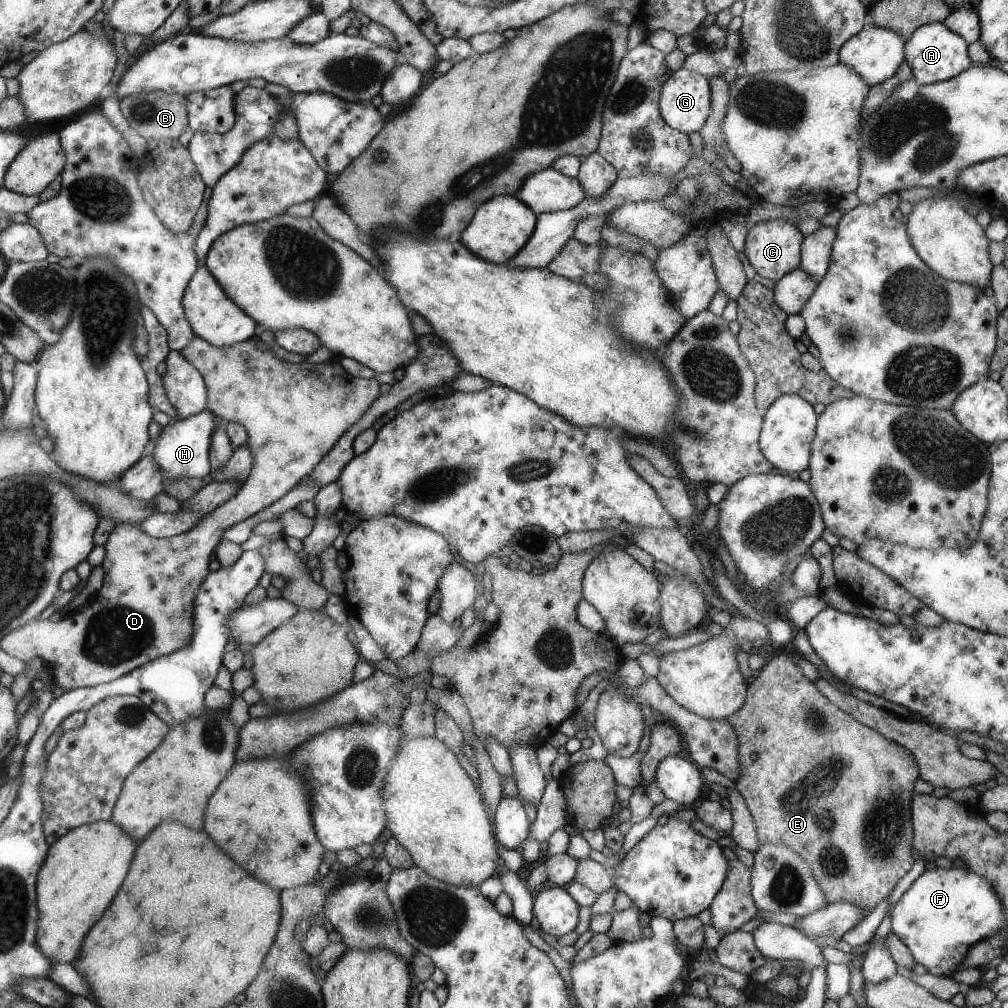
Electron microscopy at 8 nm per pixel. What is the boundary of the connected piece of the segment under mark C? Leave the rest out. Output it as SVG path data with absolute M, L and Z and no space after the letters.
M768 219L751 225L744 238L743 253L755 272L763 278L779 281L800 265L800 245L804 240L795 223L785 219Z

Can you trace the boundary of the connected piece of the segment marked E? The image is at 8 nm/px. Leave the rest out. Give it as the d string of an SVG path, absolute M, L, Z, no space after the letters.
M779 653L759 669L757 676L749 683L746 701L737 712L731 713L725 720L728 720L729 724L735 728L737 738L739 738L740 777L737 777L735 782L731 782L731 785L739 792L746 804L759 844L787 847L805 862L820 891L825 895L827 903L835 901L851 903L868 915L878 902L890 894L893 886L899 882L899 878L907 874L913 864L911 824L903 822L903 802L907 800L907 810L909 810L909 800L911 800L911 790L913 790L911 784L915 778L919 778L919 767L916 765L912 752L886 739L879 731L857 722L852 715L841 712L841 709L825 698L824 694L821 694L816 686L813 686L797 670L797 666L789 658Z

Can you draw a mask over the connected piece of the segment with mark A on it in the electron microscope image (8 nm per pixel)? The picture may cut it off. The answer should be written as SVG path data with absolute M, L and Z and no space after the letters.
M942 22L925 23L905 41L904 61L909 65L912 76L921 85L928 85L957 76L972 65L968 55L968 43L961 35L949 30Z

